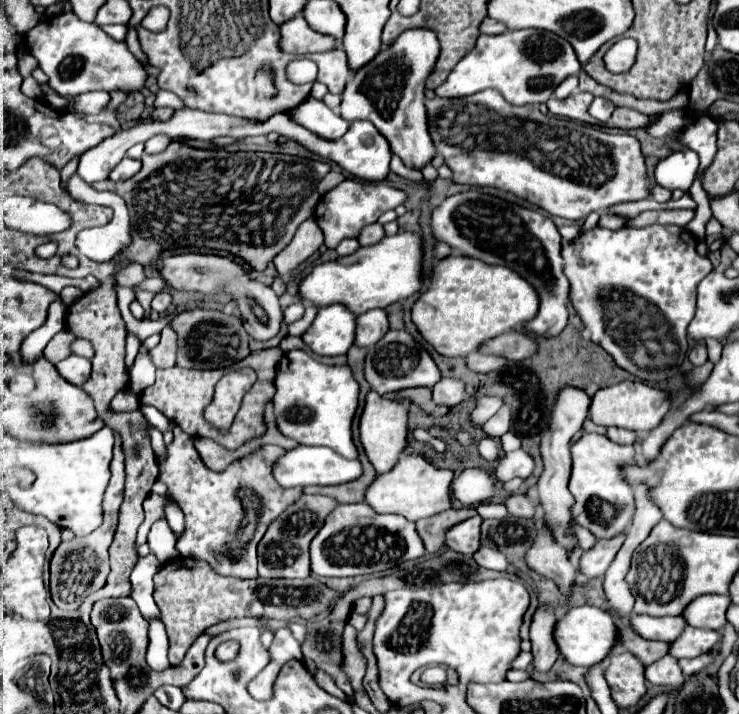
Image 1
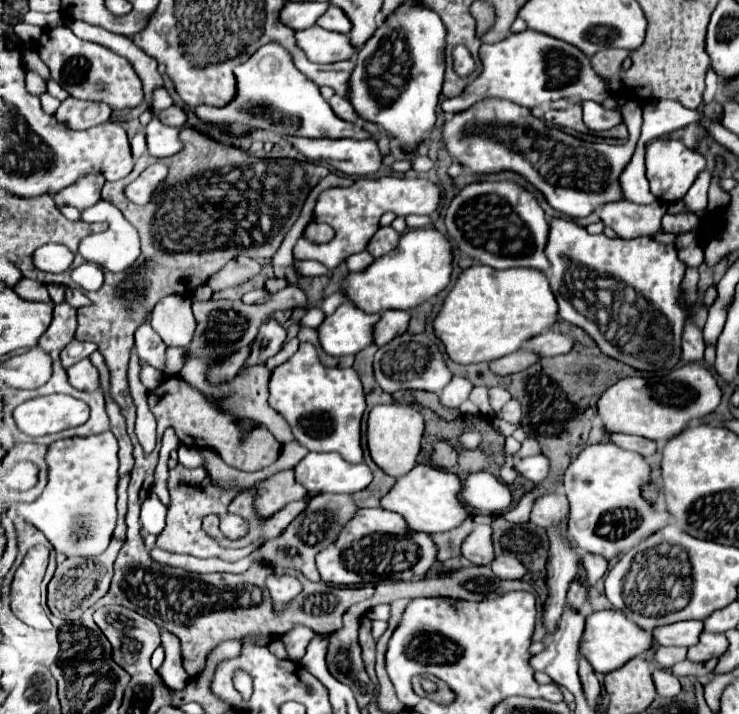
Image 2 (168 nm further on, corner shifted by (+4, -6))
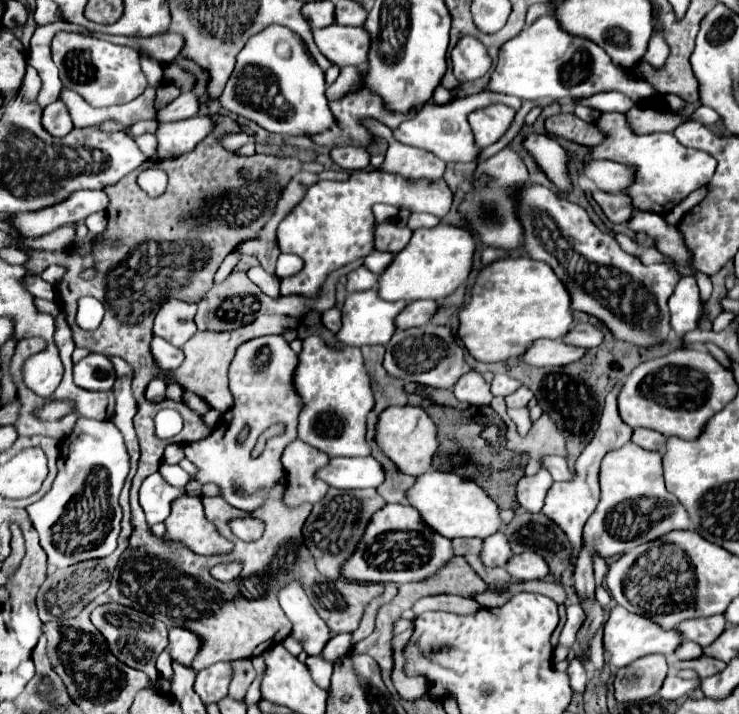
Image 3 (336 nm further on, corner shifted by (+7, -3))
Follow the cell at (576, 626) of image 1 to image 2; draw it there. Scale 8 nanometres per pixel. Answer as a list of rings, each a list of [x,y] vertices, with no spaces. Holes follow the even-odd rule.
[[[597,610],[585,616],[585,630],[579,642],[579,656],[583,656],[595,672],[607,674],[611,670],[621,668],[629,658],[649,650],[651,642],[651,634],[635,626],[635,622],[631,622],[621,610]]]

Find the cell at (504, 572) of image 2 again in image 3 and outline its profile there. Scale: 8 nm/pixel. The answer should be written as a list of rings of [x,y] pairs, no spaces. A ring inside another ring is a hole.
[[[522,553],[522,555],[514,555],[508,565],[506,571],[514,577],[514,579],[522,579],[522,581],[530,581],[530,579],[544,579],[550,573],[548,563],[544,561],[542,555],[536,553]]]

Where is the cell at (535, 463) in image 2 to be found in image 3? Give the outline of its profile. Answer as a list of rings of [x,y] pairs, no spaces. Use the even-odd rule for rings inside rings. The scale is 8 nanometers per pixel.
[[[548,457],[544,459],[544,467],[552,473],[554,481],[572,481],[574,473],[568,469],[568,463],[564,457]]]

